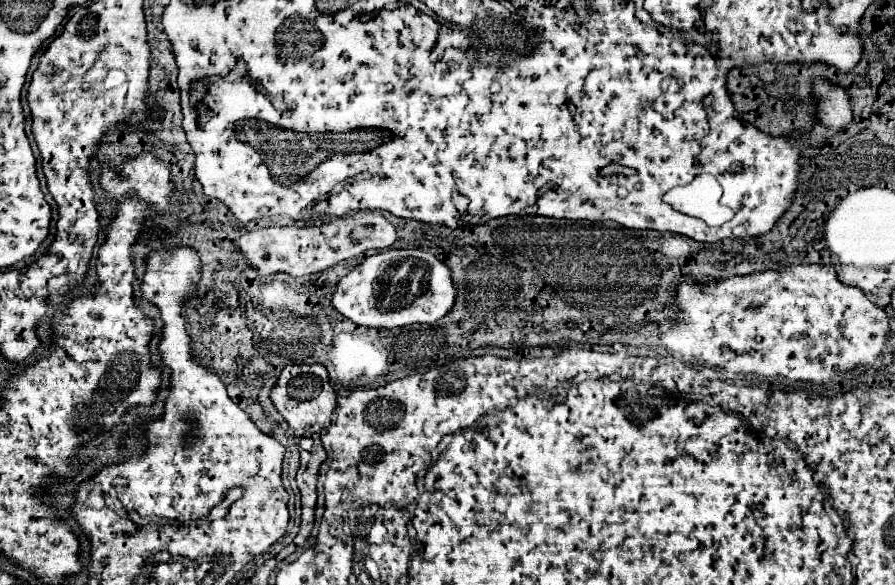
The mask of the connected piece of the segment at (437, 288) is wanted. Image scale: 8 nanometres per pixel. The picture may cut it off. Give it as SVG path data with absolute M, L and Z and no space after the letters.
M419 248L385 250L365 258L339 284L333 308L359 326L397 328L397 324L435 324L455 304L457 288L451 270L433 254Z

